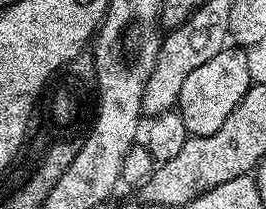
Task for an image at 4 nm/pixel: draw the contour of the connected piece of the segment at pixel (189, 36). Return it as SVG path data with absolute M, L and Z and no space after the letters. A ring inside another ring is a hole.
M198 16L190 17L184 25L178 25L176 29L170 30L162 38L157 55L157 63L149 75L149 79L143 84L143 111L147 115L158 115L174 110L179 104L181 95L181 83L185 83L186 77L201 63L213 59L225 48L225 37L215 25L206 25L199 21ZM223 37L224 41L223 41Z

